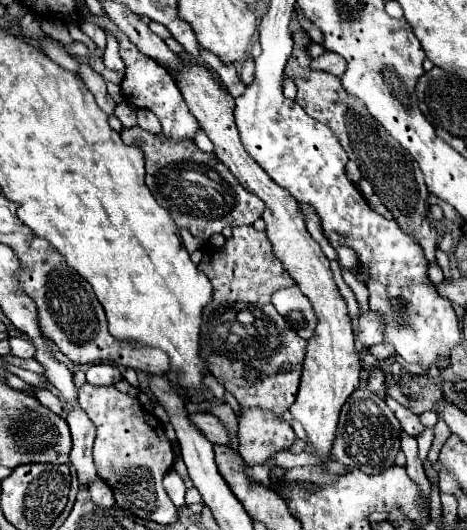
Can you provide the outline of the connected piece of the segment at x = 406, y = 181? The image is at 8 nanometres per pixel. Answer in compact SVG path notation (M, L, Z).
M303 30L293 32L293 42L295 42L295 46L293 46L293 54L285 66L285 78L291 78L297 86L295 102L299 106L303 106L303 110L311 118L323 122L337 134L349 160L353 160L359 166L363 178L369 180L369 184L373 186L379 200L395 216L395 222L405 232L413 234L417 238L417 242L423 246L425 258L429 262L433 262L439 234L433 228L433 222L427 218L429 190L423 182L419 164L415 162L415 158L411 158L411 154L407 150L403 150L403 146L399 146L399 142L395 142L387 134L387 130L383 130L383 126L379 126L379 122L375 122L375 118L371 118L371 114L367 112L363 102L359 102L359 98L351 98L351 94L347 94L343 90L339 76L333 76L333 74L327 74L321 70L311 70L311 66L309 66L311 58L307 56L307 44L311 42L311 38Z

